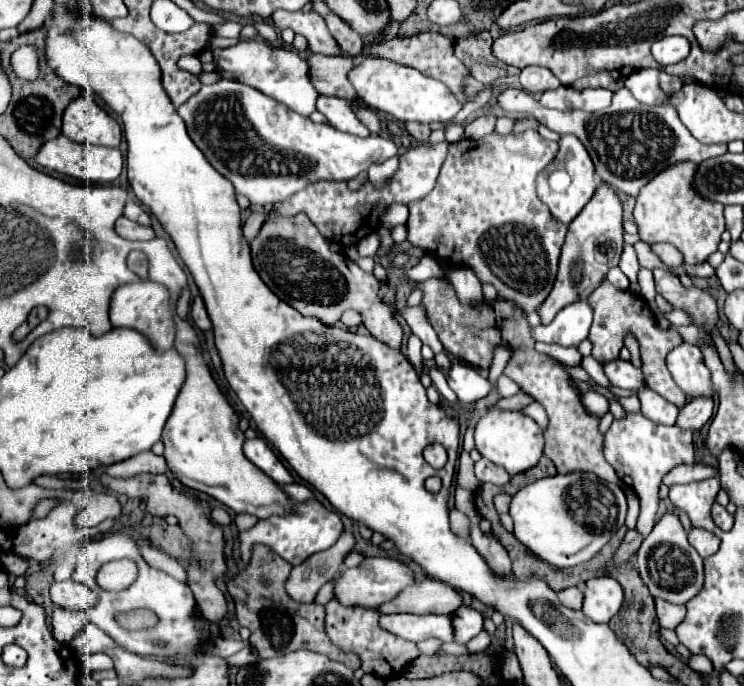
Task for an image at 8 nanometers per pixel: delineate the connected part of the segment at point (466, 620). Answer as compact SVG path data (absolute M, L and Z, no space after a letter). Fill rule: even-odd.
M458 608L452 614L452 628L456 628L456 644L468 644L482 630L482 622L482 614L474 608Z

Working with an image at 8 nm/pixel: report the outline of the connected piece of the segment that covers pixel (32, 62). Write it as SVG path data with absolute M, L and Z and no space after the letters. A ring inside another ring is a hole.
M22 46L12 54L12 66L18 78L36 80L38 78L38 54L34 46Z

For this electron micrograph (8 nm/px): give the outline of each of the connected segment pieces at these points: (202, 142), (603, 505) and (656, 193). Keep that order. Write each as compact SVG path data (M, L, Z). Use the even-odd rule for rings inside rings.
M226 78L202 86L178 108L178 114L206 160L234 184L238 194L244 194L250 204L258 206L282 202L308 182L350 180L368 170L370 164L398 154L394 140L380 136L358 138L328 124L316 124L256 88Z
M556 474L550 478L542 478L526 488L522 488L510 504L510 516L514 520L514 536L540 560L548 562L556 568L570 568L582 562L588 562L616 532L616 518L618 526L622 526L622 516L626 516L628 504L626 494L618 486L618 506L616 506L616 484L608 484L594 474Z
M684 162L672 164L664 172L658 172L636 196L636 226L638 236L646 244L666 242L678 248L684 256L684 264L702 264L710 254L718 250L724 228L724 206L712 204L702 196L696 196L692 178L698 164Z

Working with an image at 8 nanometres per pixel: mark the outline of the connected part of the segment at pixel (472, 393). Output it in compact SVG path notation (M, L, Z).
M462 362L452 364L448 372L448 384L462 404L474 404L480 398L488 396L488 392L492 390L492 382L488 378L480 376L478 370Z

